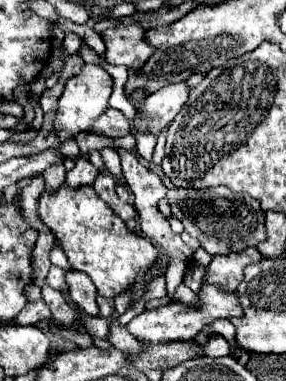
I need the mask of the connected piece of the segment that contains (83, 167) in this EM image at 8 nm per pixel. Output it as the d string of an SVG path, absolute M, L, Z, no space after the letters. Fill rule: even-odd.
M80 157L76 161L76 167L72 171L68 171L66 185L72 187L72 189L84 187L84 185L92 185L94 179L96 179L96 175L98 175L98 169L86 157Z

